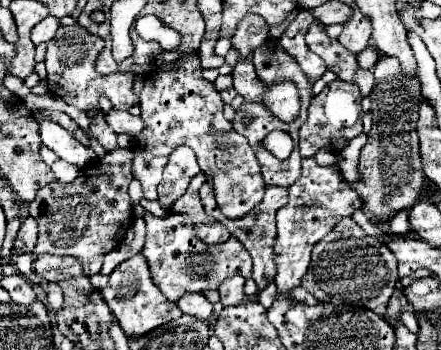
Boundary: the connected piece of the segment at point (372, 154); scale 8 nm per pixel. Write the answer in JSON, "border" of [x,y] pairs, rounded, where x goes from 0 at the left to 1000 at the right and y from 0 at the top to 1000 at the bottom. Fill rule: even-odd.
{"border":[[[864,160],[855,189],[846,194],[850,246],[846,246],[846,366],[832,389],[832,411],[819,429],[814,451],[814,491],[823,514],[800,526],[800,537],[828,571],[828,606],[855,611],[859,646],[868,663],[882,663],[878,623],[905,600],[932,594],[955,554],[959,537],[959,497],[955,497],[955,440],[950,440],[950,400],[946,400],[946,331],[950,303],[959,291],[955,240],[946,217],[927,217],[914,206],[905,171],[887,160]],[[832,549],[846,549],[850,583]]]}

